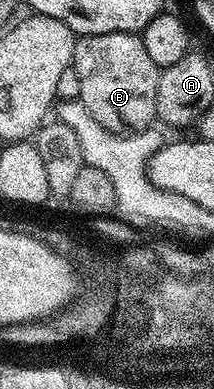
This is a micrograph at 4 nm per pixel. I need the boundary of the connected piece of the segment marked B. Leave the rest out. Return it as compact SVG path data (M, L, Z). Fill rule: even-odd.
M119 31L77 38L72 61L80 82L79 102L90 109L90 117L94 117L98 125L125 137L147 132L153 126L161 68L156 67L150 53L146 53L139 34Z

